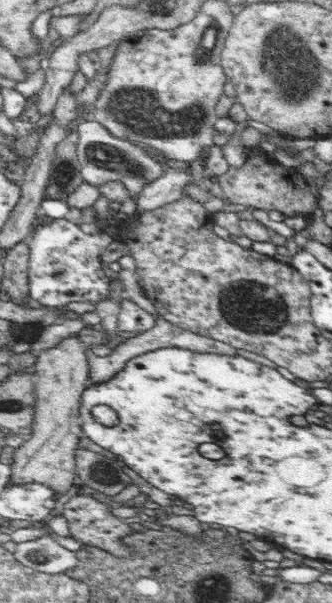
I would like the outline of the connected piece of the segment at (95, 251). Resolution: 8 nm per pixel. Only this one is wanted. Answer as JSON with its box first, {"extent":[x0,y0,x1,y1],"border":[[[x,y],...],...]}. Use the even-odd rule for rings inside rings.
{"extent":[24,218,113,307],"border":[[[51,218],[48,222],[35,226],[32,233],[24,239],[30,249],[28,269],[30,298],[48,307],[60,307],[71,302],[86,301],[98,304],[101,300],[104,300],[110,292],[110,279],[103,272],[105,265],[103,265],[103,261],[99,261],[99,256],[113,240],[107,231],[89,235],[81,231],[75,220],[70,219],[68,221],[66,218]]]}

